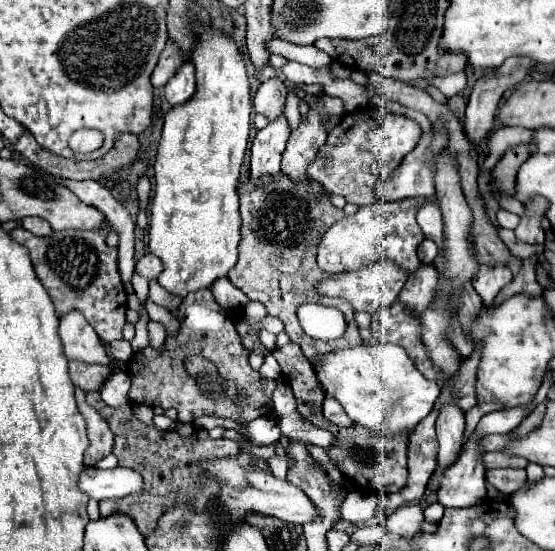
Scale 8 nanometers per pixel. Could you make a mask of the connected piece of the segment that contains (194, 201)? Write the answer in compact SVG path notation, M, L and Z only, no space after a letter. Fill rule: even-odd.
M194 26L198 32L198 46L192 52L192 62L196 66L198 88L196 94L178 108L172 108L164 118L164 130L158 144L154 178L156 190L150 208L150 252L158 256L164 270L158 276L158 284L172 296L186 298L190 292L208 290L218 278L228 276L228 272L238 262L240 244L240 198L238 198L238 178L240 166L248 146L250 128L250 84L246 68L238 46L232 38L224 36L216 28Z

